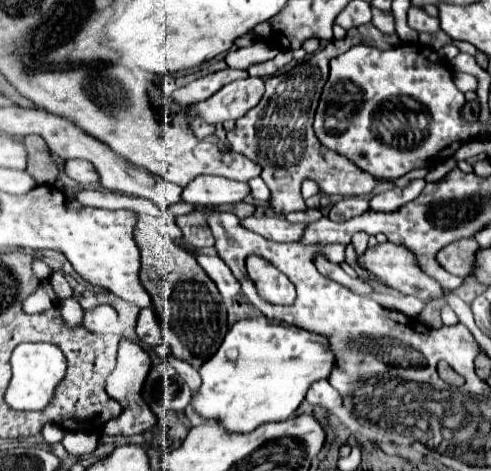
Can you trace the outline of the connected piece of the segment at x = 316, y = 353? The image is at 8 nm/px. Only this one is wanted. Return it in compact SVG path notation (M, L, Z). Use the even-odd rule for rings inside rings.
M265 316L247 318L235 322L217 354L213 354L201 368L201 388L193 396L193 408L207 420L219 420L231 432L251 432L265 422L281 422L297 412L301 402L305 400L307 388L317 382L329 378L335 368L335 352L329 348L329 340L323 334L307 332L305 328L283 324L277 320L267 320Z

